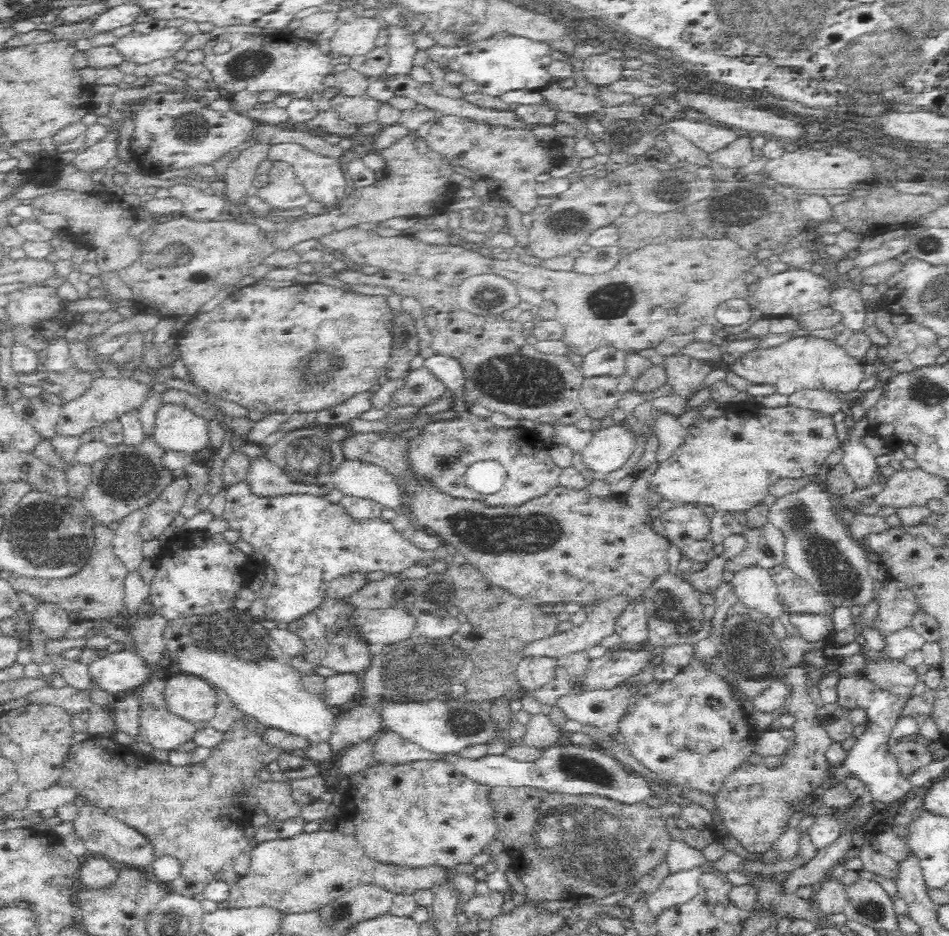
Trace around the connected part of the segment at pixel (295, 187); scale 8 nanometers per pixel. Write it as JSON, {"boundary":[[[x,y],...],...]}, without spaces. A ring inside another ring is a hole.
{"boundary":[[[274,161],[270,178],[272,182],[258,190],[258,198],[268,206],[278,210],[292,210],[292,208],[302,208],[313,200],[296,180],[295,172],[287,162]]]}

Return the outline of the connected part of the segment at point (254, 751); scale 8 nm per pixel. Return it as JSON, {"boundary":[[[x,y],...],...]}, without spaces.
{"boundary":[[[244,716],[225,731],[224,741],[212,749],[207,760],[198,760],[196,764],[185,767],[160,762],[150,755],[130,754],[126,746],[119,746],[113,737],[91,735],[84,742],[71,747],[57,786],[76,791],[78,795],[86,797],[88,805],[104,809],[108,816],[116,817],[126,826],[137,830],[151,846],[154,861],[165,857],[178,860],[180,872],[176,878],[161,882],[167,892],[192,898],[201,897],[209,882],[222,880],[233,883],[248,872],[253,843],[244,836],[244,832],[251,826],[253,812],[263,808],[261,785],[264,781],[258,776],[260,771],[277,761],[284,752],[279,747],[270,746],[264,739],[267,730],[265,725],[253,717]]]}

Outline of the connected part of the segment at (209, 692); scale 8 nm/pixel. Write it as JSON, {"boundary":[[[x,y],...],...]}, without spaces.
{"boundary":[[[180,671],[166,677],[163,701],[169,714],[184,721],[202,724],[216,712],[215,692],[209,682]]]}

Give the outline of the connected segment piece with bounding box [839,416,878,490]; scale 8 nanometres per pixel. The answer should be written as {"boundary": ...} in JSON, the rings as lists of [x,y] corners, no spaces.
{"boundary":[[[863,416],[857,421],[848,433],[848,439],[840,443],[840,448],[844,451],[841,463],[845,466],[851,479],[855,482],[858,490],[870,486],[874,482],[872,476],[877,470],[876,457],[870,449],[861,441],[861,438],[868,434],[868,421]]]}

